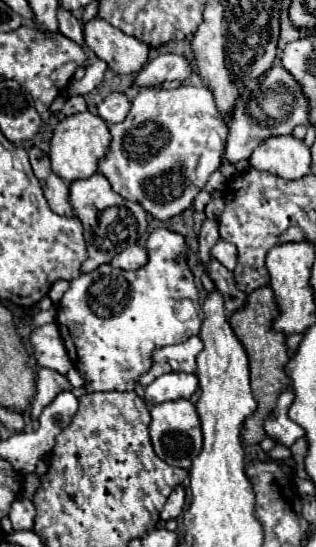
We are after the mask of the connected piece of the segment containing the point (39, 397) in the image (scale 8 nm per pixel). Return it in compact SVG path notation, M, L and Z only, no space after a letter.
M39 367L37 371L37 395L33 399L33 405L31 405L31 419L39 419L41 411L61 393L61 391L71 391L73 385L69 383L67 375L61 375L53 369L43 369Z

